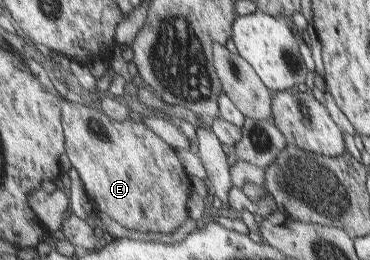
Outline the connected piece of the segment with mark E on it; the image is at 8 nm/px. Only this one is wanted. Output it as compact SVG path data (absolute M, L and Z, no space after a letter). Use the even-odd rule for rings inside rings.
M63 100L64 154L75 168L83 190L96 212L105 213L125 229L173 233L187 217L185 199L189 179L173 149L143 122L111 120L93 106Z

